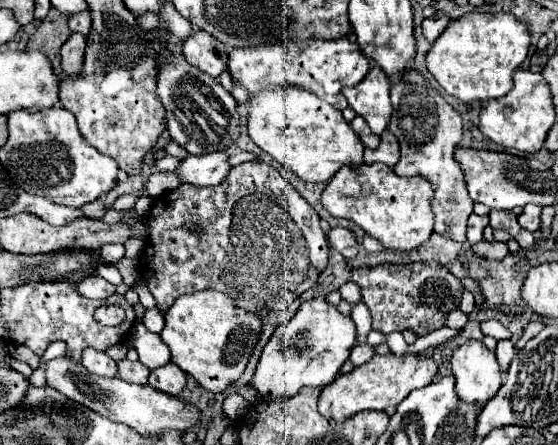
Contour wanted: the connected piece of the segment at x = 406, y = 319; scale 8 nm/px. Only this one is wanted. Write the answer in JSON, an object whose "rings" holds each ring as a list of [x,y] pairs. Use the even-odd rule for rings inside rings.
{"rings":[[[436,262],[380,264],[380,266],[374,266],[374,268],[362,266],[362,268],[352,270],[350,280],[356,282],[362,288],[362,300],[372,314],[372,328],[382,332],[382,334],[390,334],[390,332],[396,332],[396,330],[398,332],[412,330],[416,336],[426,336],[426,334],[430,334],[438,328],[444,328],[448,314],[460,306],[462,292],[464,292],[462,282],[454,274],[450,274],[442,264],[436,264]]]}

